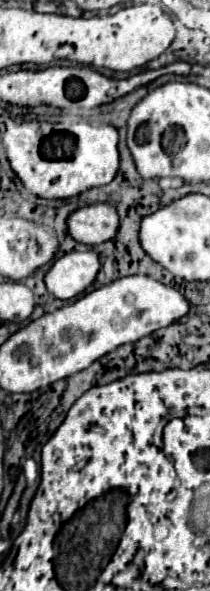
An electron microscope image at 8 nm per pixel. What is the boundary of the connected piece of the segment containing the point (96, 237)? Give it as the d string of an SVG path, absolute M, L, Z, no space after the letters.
M94 203L72 211L66 225L74 241L84 245L98 245L116 235L118 213L114 205L110 207L108 203Z

